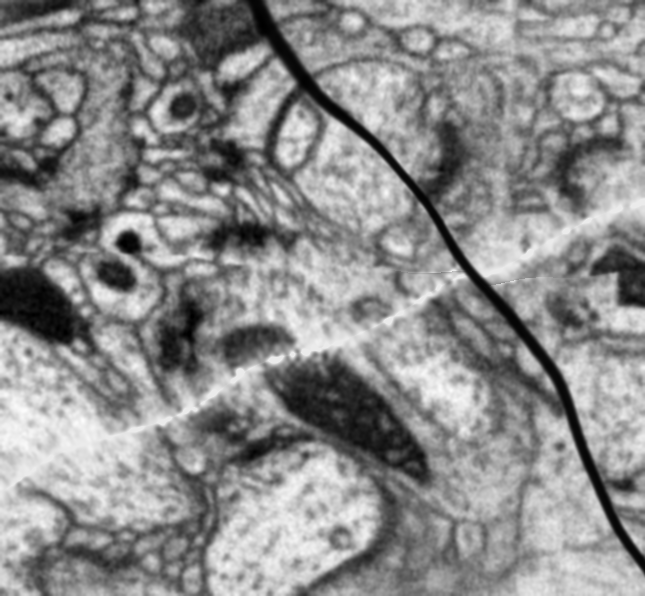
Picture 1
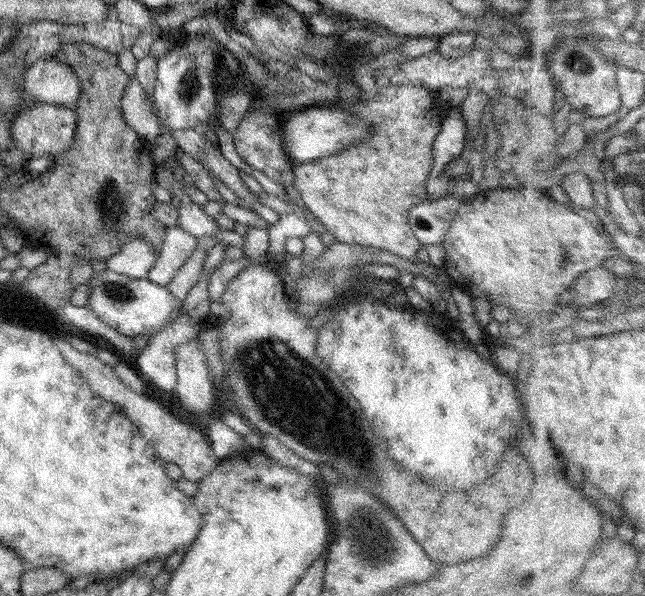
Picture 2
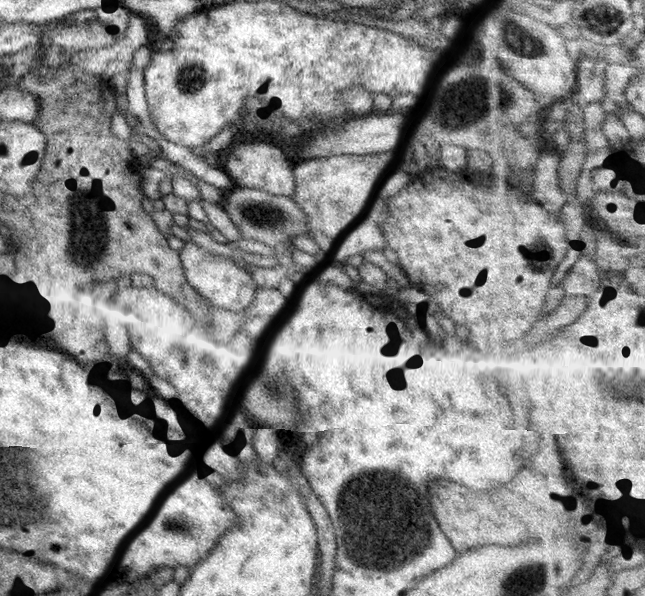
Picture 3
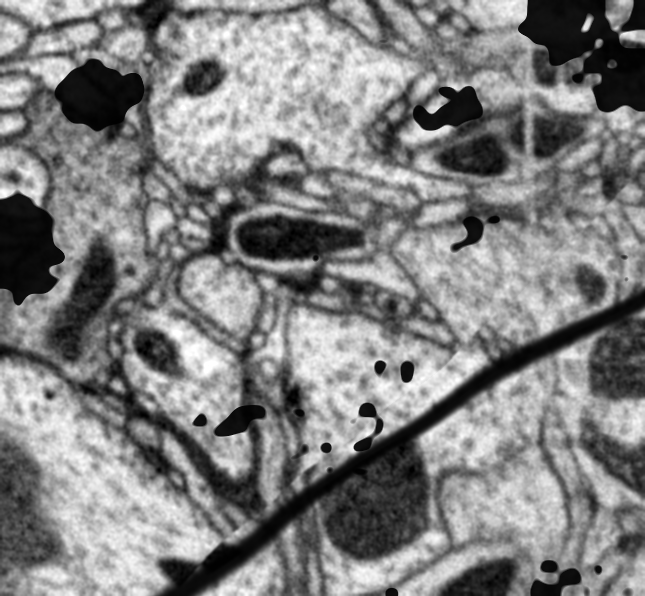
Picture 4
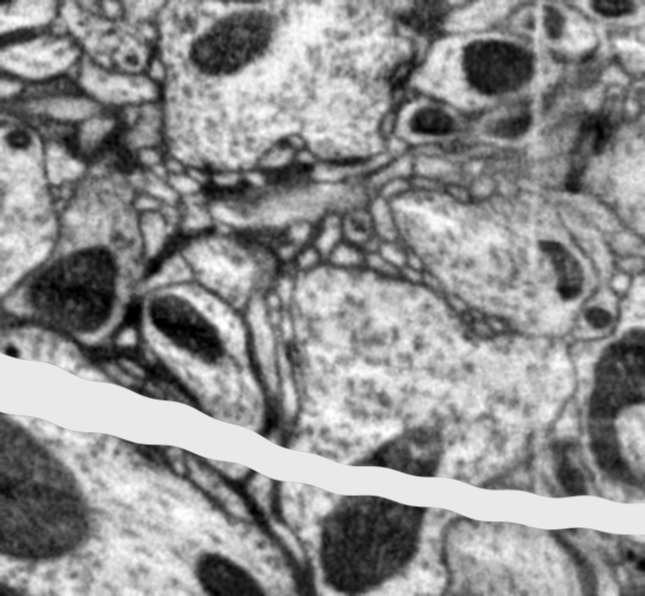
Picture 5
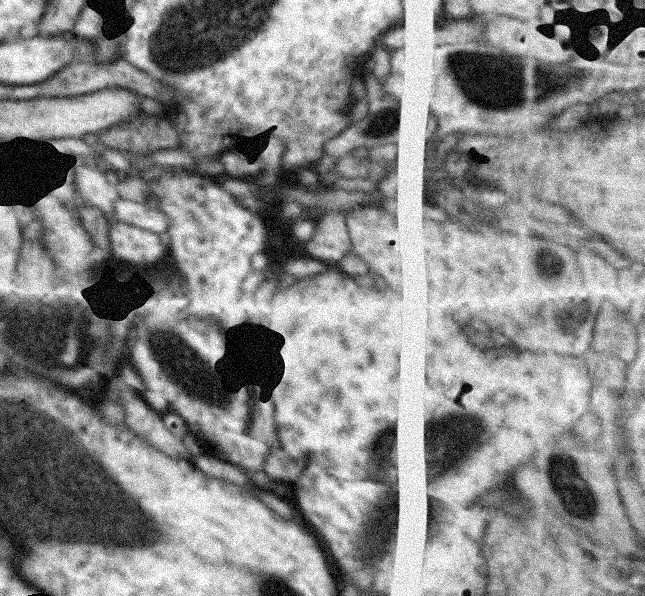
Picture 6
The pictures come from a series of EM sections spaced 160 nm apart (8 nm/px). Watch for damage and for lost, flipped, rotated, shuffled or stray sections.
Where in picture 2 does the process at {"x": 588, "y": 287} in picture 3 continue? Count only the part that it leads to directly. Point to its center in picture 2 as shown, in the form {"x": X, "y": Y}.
{"x": 598, "y": 285}

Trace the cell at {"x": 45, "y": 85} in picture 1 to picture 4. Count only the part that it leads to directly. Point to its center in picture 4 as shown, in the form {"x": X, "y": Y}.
{"x": 5, "y": 124}

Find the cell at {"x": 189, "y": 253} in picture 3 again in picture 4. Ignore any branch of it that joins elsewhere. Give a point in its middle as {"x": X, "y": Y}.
{"x": 228, "y": 296}

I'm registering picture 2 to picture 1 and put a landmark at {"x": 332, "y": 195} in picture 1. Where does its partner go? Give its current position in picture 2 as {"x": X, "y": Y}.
{"x": 346, "y": 198}

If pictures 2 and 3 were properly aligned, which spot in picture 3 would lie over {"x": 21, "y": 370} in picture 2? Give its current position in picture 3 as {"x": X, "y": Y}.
{"x": 44, "y": 396}

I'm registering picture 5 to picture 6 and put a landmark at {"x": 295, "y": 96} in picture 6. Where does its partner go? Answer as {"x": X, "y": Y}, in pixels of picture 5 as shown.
{"x": 333, "y": 97}

